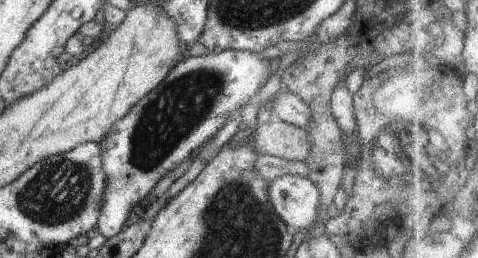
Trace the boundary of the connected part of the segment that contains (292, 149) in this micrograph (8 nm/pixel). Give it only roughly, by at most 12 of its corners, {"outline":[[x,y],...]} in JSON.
{"outline":[[280,119],[255,126],[259,154],[303,162],[308,132]]}

